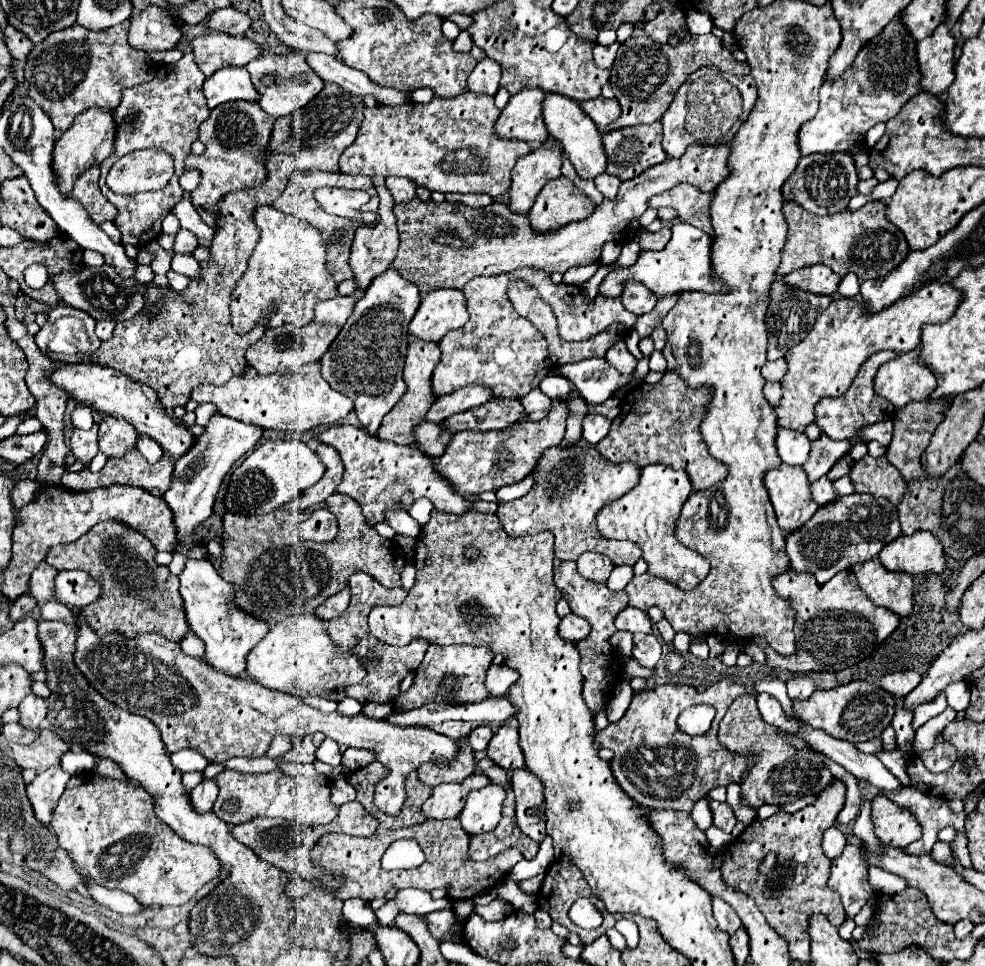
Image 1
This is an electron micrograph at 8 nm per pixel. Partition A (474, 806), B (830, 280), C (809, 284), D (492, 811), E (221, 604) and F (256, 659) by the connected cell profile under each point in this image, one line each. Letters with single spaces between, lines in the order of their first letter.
A D
B C
E
F

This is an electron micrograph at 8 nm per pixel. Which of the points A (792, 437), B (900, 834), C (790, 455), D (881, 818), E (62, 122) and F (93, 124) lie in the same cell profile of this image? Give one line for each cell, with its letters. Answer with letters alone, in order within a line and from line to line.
A C
B D
E
F

